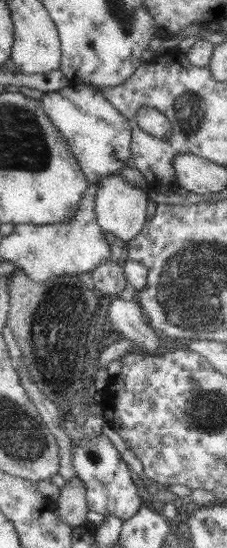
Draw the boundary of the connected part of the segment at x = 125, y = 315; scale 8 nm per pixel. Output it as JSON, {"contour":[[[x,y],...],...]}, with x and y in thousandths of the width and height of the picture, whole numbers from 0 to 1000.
{"contour":[[[498,540],[485,560],[489,600],[520,604],[551,619],[595,624],[604,641],[634,646],[692,646],[700,606],[665,597],[604,551]]]}

